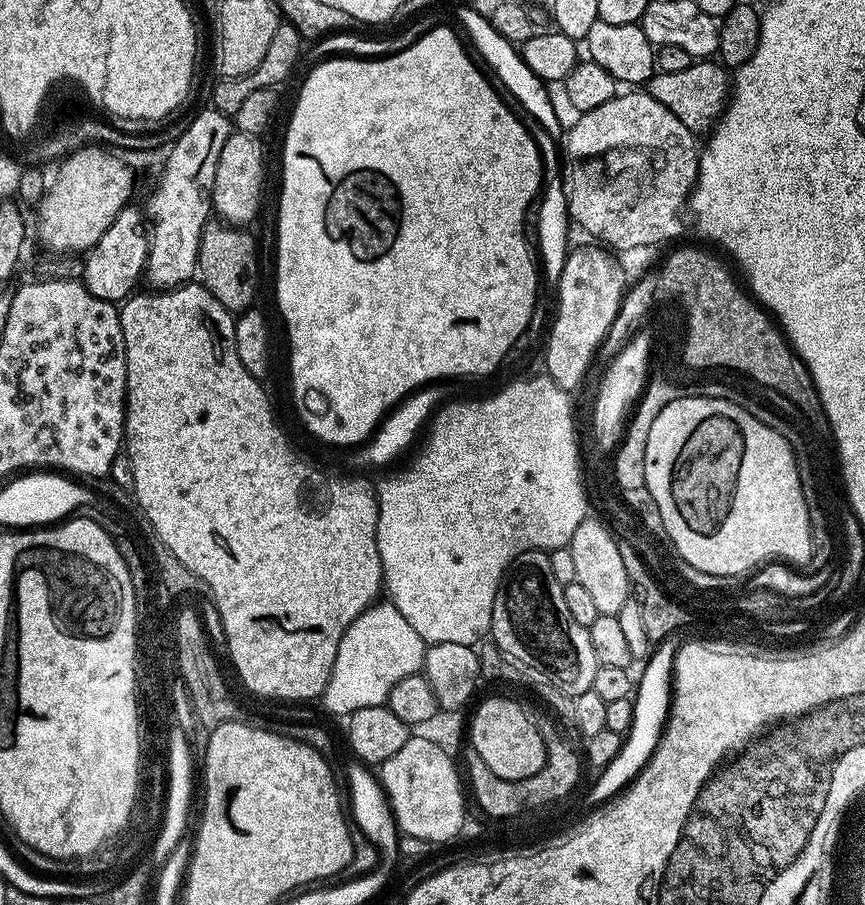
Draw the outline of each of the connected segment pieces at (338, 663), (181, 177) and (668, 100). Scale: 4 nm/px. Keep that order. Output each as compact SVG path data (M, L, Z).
M390 602L377 603L359 615L343 634L338 653L335 655L334 669L331 670L320 702L330 713L341 718L351 715L354 710L384 704L398 682L403 678L417 675L423 669L427 649L426 641L414 630L414 626L403 618L400 610Z
M211 106L205 107L196 117L188 120L181 137L167 149L160 185L148 200L146 216L150 221L148 265L143 279L152 290L171 290L187 284L197 275L198 250L204 229L213 215L212 191L218 170L222 146L234 131L233 121Z
M700 58L681 72L666 74L657 70L646 85L649 98L662 102L662 106L666 106L666 110L694 134L711 133L730 99L729 73L719 63L712 63L716 62Z

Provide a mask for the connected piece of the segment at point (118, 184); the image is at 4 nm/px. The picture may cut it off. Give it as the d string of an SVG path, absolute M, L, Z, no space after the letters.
M104 146L80 148L65 156L59 167L56 181L47 185L40 199L40 221L36 228L34 224L34 236L36 232L52 254L84 254L106 234L120 211L129 207L137 173L115 151Z

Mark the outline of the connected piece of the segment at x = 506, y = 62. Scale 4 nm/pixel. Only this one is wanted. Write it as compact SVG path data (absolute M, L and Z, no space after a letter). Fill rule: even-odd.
M472 6L458 9L456 16L460 19L461 26L464 27L465 33L463 32L463 35L470 41L471 47L477 48L482 54L484 63L492 67L494 74L498 74L498 78L502 78L504 92L514 94L514 98L518 98L520 105L522 105L553 138L559 137L562 129L558 124L557 115L554 114L554 107L550 106L550 98L547 96L545 81L539 80L530 70L530 66L526 66L524 57L518 51L517 45L511 44L506 38L502 38L502 34L498 34L498 30L494 30L491 19Z

